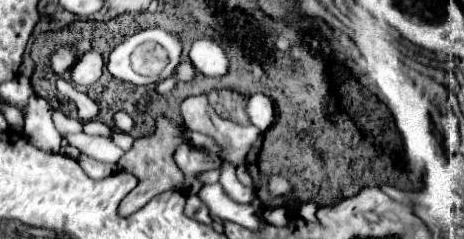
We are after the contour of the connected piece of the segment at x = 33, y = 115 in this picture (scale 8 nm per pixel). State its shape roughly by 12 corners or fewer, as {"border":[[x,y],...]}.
{"border":[[44,98],[28,102],[28,138],[42,150],[60,152],[62,136]]}

